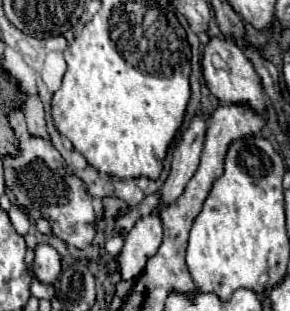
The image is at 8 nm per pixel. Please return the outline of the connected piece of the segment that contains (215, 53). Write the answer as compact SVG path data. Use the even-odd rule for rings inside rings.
M212 37L204 45L202 75L204 75L204 81L206 81L208 89L220 99L220 103L246 103L248 107L264 113L264 109L266 109L266 95L264 95L260 77L256 75L252 63L246 59L242 49L232 39Z

